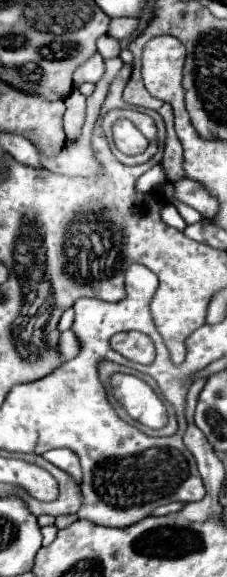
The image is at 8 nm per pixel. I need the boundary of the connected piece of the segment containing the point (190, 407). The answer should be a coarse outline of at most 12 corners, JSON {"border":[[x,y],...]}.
{"border":[[198,379],[188,389],[186,419],[194,417],[196,399],[206,379]]}

